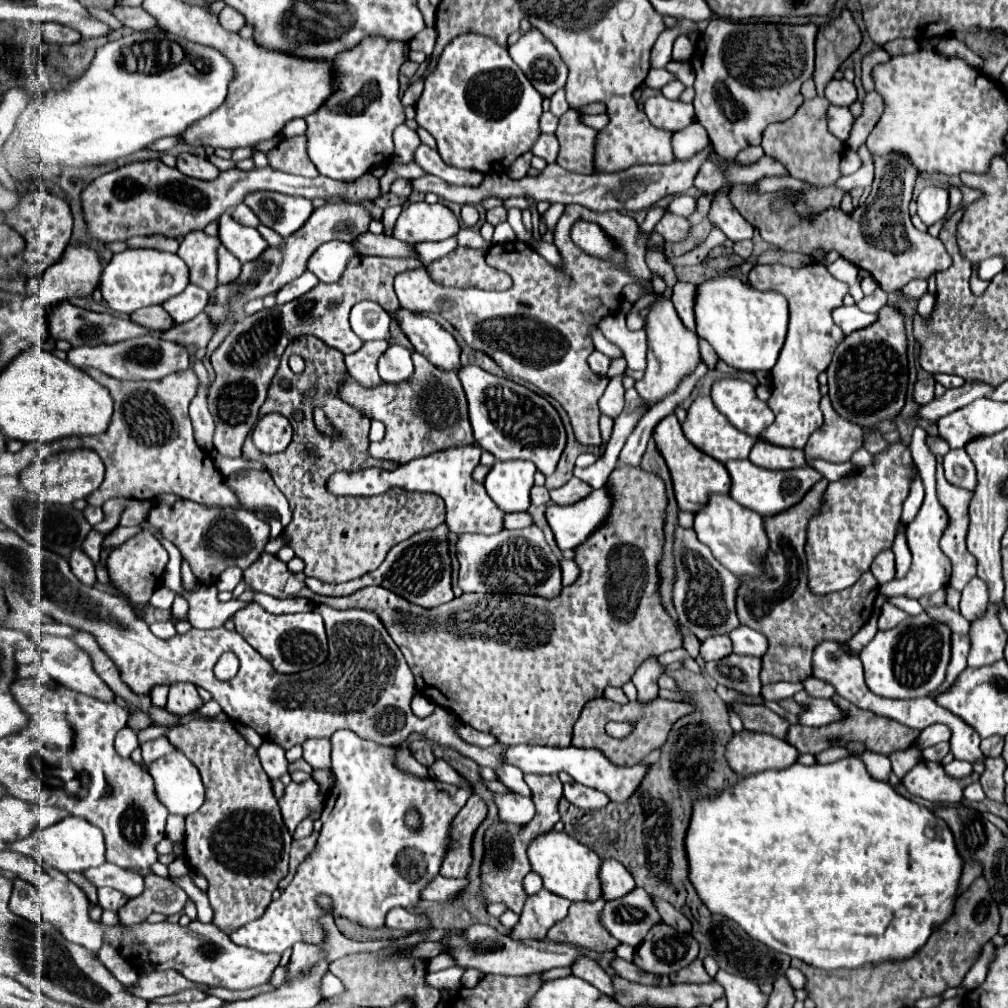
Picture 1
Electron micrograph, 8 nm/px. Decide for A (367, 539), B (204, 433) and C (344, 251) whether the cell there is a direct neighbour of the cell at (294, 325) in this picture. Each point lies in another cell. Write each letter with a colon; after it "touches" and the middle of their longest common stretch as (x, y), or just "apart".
A: touches (296, 339)
B: touches (213, 421)
C: touches (343, 272)

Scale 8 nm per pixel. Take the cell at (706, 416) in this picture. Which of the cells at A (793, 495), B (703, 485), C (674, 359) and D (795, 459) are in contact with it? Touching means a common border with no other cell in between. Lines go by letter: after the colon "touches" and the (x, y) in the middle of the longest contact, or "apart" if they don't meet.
A: touches (736, 459)
B: touches (698, 447)
C: apart
D: touches (751, 448)

